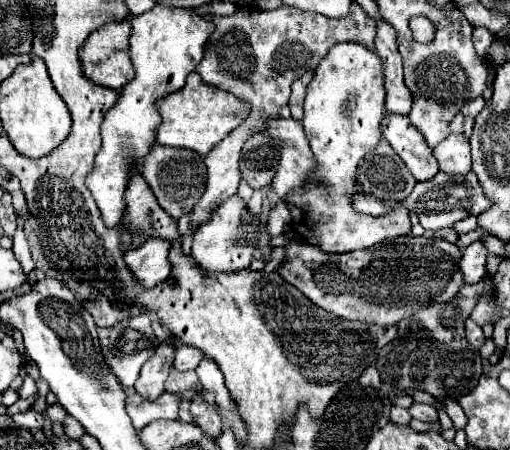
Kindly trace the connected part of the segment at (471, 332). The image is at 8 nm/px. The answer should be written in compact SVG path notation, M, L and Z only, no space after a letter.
M467 319L467 321L465 321L465 337L467 337L469 345L473 345L475 349L479 349L479 347L485 343L483 329L481 329L473 319Z

